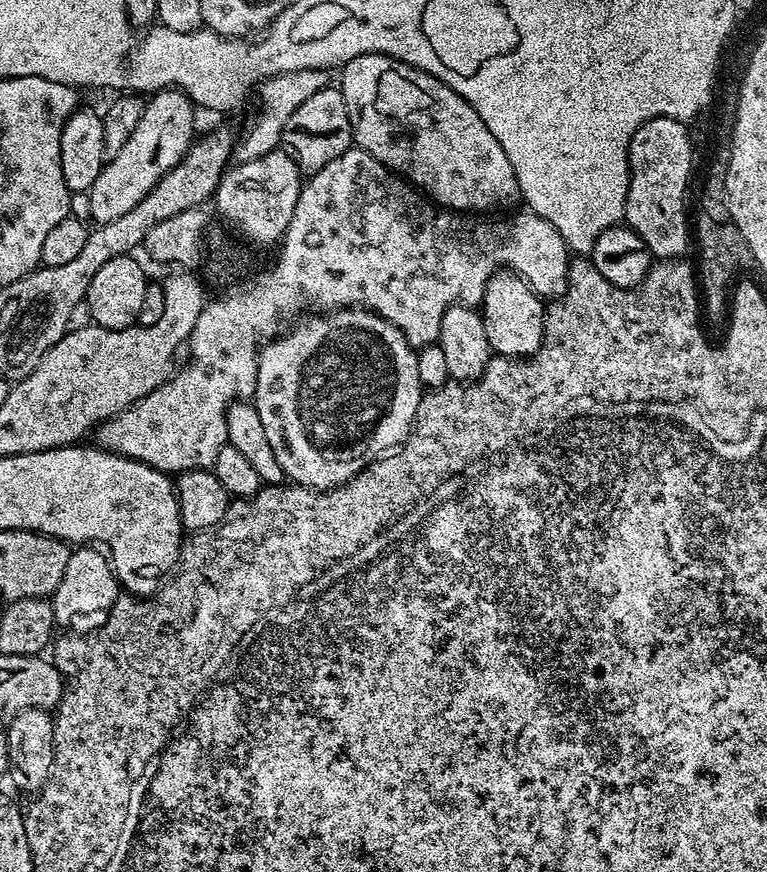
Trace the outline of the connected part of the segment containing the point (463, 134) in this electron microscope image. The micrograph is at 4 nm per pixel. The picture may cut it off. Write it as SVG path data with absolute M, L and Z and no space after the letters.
M367 52L354 58L344 65L339 76L338 87L346 102L355 147L366 150L387 168L407 178L435 203L465 214L484 214L487 208L500 208L521 199L520 183L510 158L506 158L506 150L490 134L486 122L478 118L474 106L446 86L446 82L382 52Z

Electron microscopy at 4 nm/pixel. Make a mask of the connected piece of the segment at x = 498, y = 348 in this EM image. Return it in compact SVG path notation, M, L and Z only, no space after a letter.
M497 270L486 282L482 301L484 329L488 347L493 353L513 358L533 356L544 337L546 304L536 295L531 284L512 270Z

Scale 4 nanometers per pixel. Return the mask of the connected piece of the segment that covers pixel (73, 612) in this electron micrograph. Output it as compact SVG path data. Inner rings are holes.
M80 546L73 551L70 562L66 562L60 584L50 597L54 618L61 629L76 630L81 624L85 633L97 631L103 624L105 615L112 611L114 602L122 594L122 585L112 571L109 557L103 551L95 552L92 548L95 547ZM68 626L72 628L66 628Z

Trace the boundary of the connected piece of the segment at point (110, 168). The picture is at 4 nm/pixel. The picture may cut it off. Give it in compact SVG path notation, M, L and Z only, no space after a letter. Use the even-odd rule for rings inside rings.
M161 90L145 103L144 113L138 118L130 138L111 153L98 178L94 178L94 186L87 190L86 212L93 216L97 225L110 223L134 210L134 206L138 206L138 202L142 202L142 198L146 198L158 181L184 157L194 139L192 111L192 101L179 90Z

